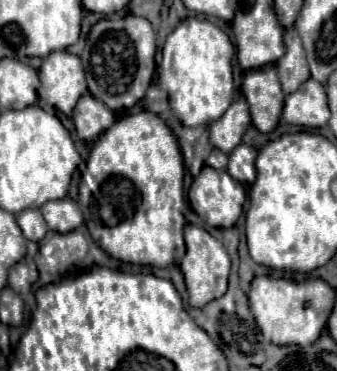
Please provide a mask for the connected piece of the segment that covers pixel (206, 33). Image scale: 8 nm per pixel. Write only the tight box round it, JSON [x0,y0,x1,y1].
[158,19,234,127]

